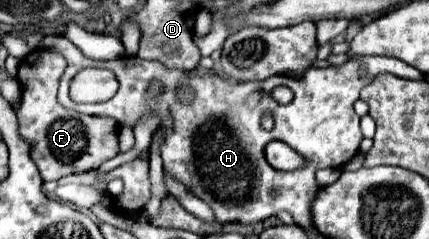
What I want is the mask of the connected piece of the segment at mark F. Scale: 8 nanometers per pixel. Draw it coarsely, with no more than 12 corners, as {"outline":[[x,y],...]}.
{"outline":[[65,57],[19,63],[19,137],[43,181],[117,155],[117,123],[57,103]]}

